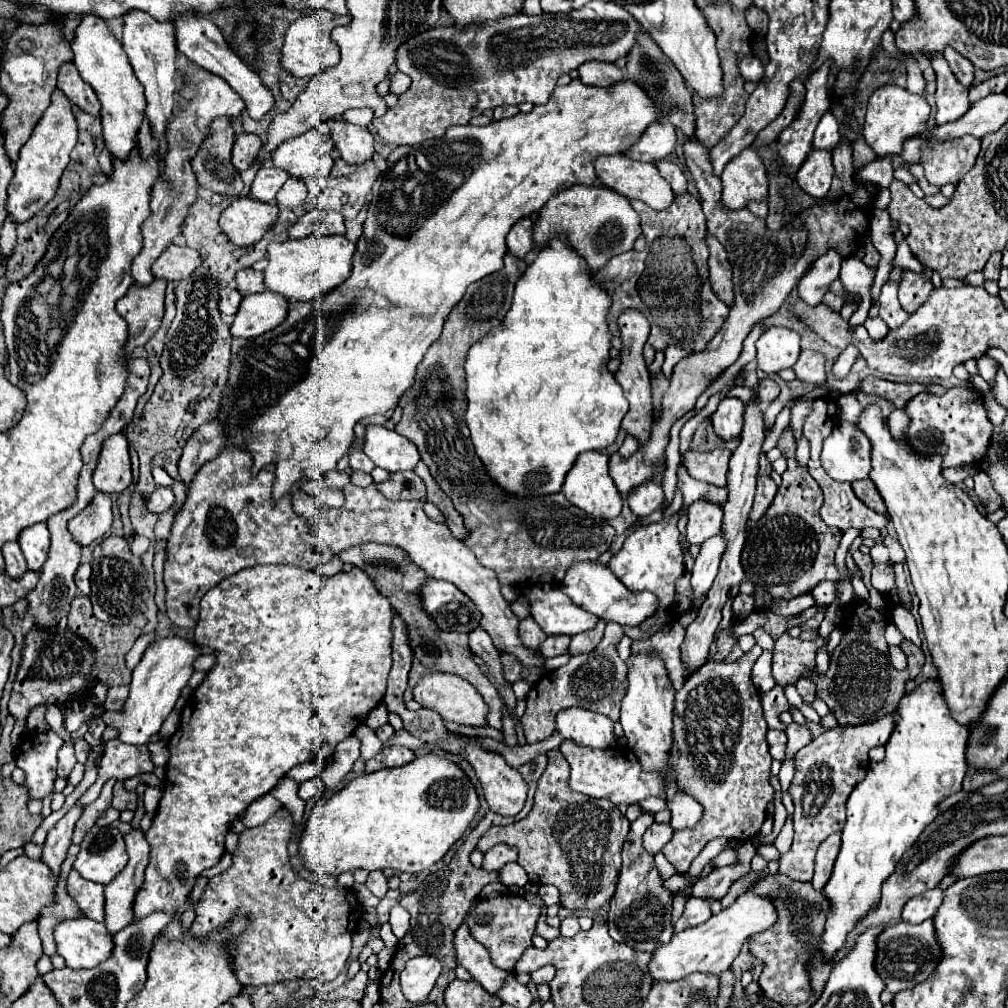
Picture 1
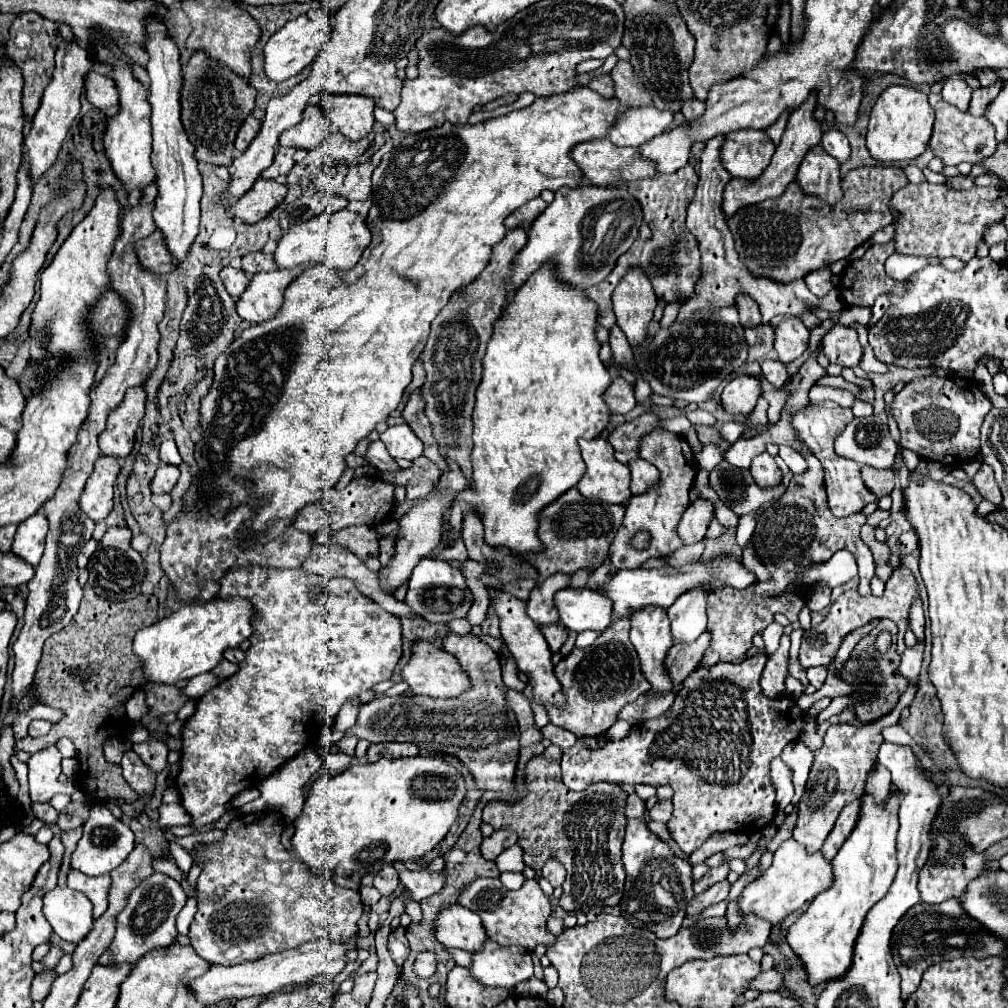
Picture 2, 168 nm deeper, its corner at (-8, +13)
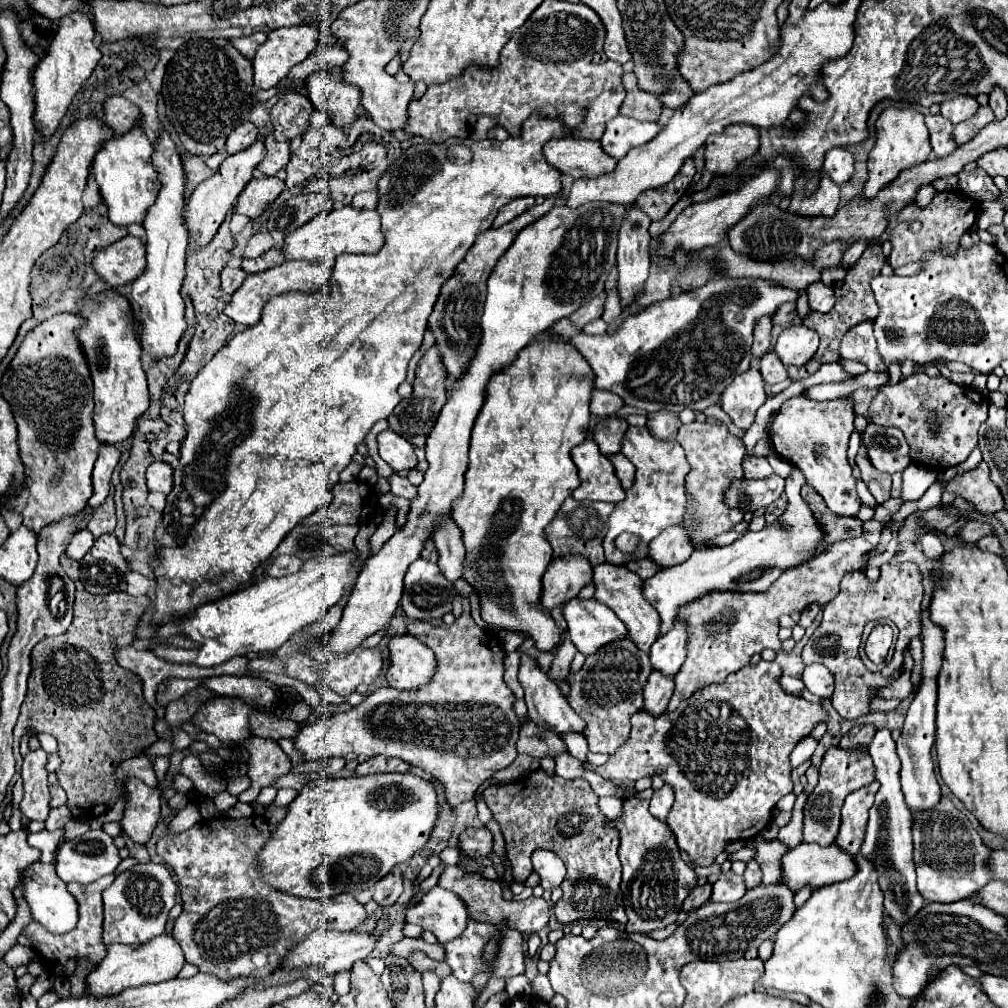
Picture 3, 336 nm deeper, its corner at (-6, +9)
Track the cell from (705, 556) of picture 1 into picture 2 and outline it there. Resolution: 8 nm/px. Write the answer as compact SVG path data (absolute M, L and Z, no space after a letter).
M692 589L668 607L674 643L692 643L706 631L706 589Z

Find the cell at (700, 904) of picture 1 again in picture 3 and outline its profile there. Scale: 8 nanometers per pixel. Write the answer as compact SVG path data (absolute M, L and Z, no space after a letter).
M724 873L720 875L720 879L714 883L714 889L712 889L712 901L716 903L724 903L724 901L738 901L742 899L746 893L746 887L744 887L744 879L742 875L736 875L736 873Z

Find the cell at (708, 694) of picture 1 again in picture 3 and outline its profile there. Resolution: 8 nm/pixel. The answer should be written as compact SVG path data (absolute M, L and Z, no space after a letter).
M760 661L730 673L720 685L712 683L704 689L698 689L670 715L652 717L642 709L632 715L632 731L626 745L620 745L606 765L582 765L586 771L598 773L614 783L658 775L664 779L664 783L672 785L676 801L666 823L674 831L678 847L684 849L698 865L706 867L720 851L724 851L728 843L752 839L770 825L776 803L792 791L788 765L790 751L798 741L808 737L820 721L828 719L828 713L822 705L812 705L802 697L788 695L778 683L780 675L782 671L774 661Z

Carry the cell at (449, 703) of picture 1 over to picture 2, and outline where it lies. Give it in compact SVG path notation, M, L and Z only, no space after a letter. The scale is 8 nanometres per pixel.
M416 639L412 645L410 661L402 669L402 679L410 685L410 691L416 695L428 695L428 697L458 697L458 693L464 693L470 687L470 679L466 673L462 673L462 667L456 663L458 659L444 649L432 645L426 639Z

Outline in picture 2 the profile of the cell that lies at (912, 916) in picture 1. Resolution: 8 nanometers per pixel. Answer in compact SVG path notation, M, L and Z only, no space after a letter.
M958 835L936 837L936 847L934 847L934 855L932 855L934 861L928 861L920 869L920 879L918 879L920 899L924 903L934 905L934 903L942 903L942 901L952 899L952 897L962 897L966 893L966 885L974 877L980 877L982 873L986 873L990 869L984 853L976 853L974 849L970 849L970 853L968 853L966 849L970 849L970 845L966 845L966 841Z

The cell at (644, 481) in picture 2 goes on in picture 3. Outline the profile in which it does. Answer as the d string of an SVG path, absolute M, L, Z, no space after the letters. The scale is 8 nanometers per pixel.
M622 453L620 455L614 455L610 457L612 463L614 463L614 469L616 469L616 475L618 479L622 481L622 487L628 489L634 481L634 475L636 475L636 467L632 465L632 461L628 461L628 457L624 457Z

